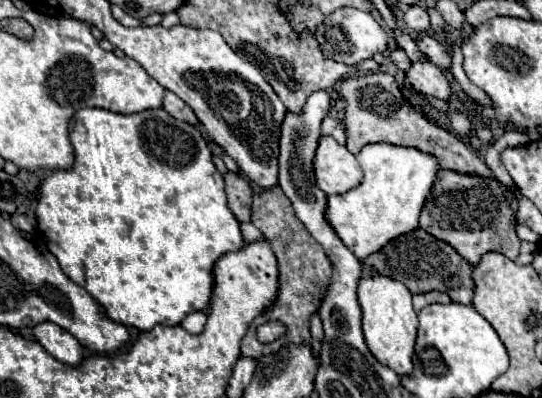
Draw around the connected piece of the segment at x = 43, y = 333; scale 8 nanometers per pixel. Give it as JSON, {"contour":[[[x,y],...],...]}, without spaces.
{"contour":[[[40,323],[34,327],[36,341],[58,361],[66,365],[80,365],[84,359],[82,345],[74,339],[66,329],[58,327],[56,323]]]}

